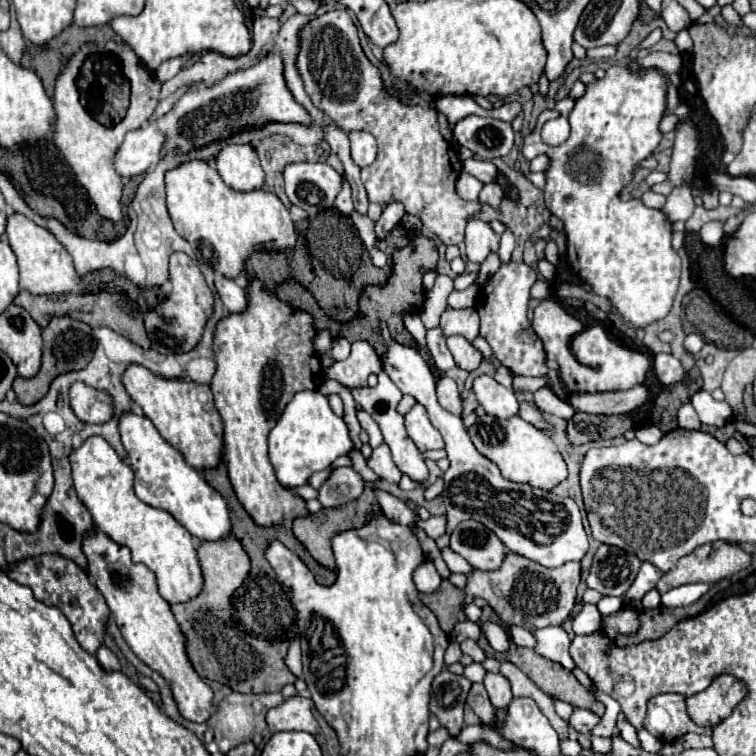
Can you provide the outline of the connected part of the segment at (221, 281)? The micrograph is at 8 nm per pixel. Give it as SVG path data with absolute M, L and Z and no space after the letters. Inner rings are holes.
M221 274L215 276L215 286L217 286L217 292L227 308L229 314L241 314L245 312L249 300L247 300L247 292L245 292L245 284L241 280L231 280L231 278L225 278Z

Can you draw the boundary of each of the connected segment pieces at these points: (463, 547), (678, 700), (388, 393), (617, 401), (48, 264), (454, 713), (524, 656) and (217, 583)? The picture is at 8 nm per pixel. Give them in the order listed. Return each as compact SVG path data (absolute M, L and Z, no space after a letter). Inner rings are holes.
M465 520L451 532L449 548L463 556L475 570L497 570L507 556L505 544L481 522Z
M683 694L653 696L647 704L647 730L663 742L673 742L687 732L711 734L711 728L691 724Z
M381 372L379 374L379 384L375 388L369 388L369 386L363 386L363 388L353 388L353 398L357 404L363 406L363 410L379 424L381 432L383 432L383 438L385 438L385 444L391 448L391 454L393 454L393 462L395 466L405 474L409 476L413 482L419 482L423 484L429 476L429 470L423 462L423 454L417 450L417 446L413 444L413 440L407 436L407 430L405 430L405 424L403 424L403 416L397 414L397 402L401 400L401 390L397 390L397 386L391 382L391 378Z
M637 386L631 390L619 390L619 392L597 392L597 394L571 394L567 400L573 404L575 410L587 412L587 414L627 414L641 406L647 400L647 388Z
M13 214L7 220L7 238L19 262L21 290L27 290L35 296L61 296L75 290L77 274L73 268L73 260L69 258L69 252L57 242L57 238L53 238L53 234L49 234L35 222L29 222L29 218L25 218L23 214Z
M447 668L433 680L431 714L437 716L451 738L457 738L463 728L463 710L469 690L471 682L465 676L449 672Z
M513 646L507 652L507 660L513 662L517 668L521 668L551 698L563 700L575 708L585 708L595 712L597 716L603 716L605 706L597 702L593 694L587 692L587 688L581 686L581 682L561 664L539 656L531 648L519 648L519 646Z
M229 538L229 542L201 542L199 560L205 576L203 602L199 598L195 602L171 606L185 638L187 652L197 666L199 674L227 684L231 690L241 694L261 694L261 692L279 692L285 684L295 684L297 676L285 666L287 642L267 642L257 640L243 632L233 620L233 596L237 588L241 588L243 580L249 574L249 556L241 548L237 538Z

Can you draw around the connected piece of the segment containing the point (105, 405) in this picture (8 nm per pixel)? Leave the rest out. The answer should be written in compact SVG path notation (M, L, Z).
M75 382L71 386L69 396L73 412L77 414L79 420L87 424L105 424L113 418L115 404L107 392L85 386L83 382Z

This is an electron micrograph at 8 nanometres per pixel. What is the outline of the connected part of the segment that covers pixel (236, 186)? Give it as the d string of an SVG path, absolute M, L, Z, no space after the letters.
M225 146L217 156L217 172L223 182L235 192L265 190L265 172L251 146Z

